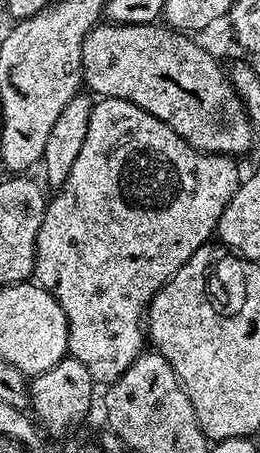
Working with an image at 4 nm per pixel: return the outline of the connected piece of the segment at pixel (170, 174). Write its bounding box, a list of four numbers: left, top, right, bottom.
[32,98,240,386]

